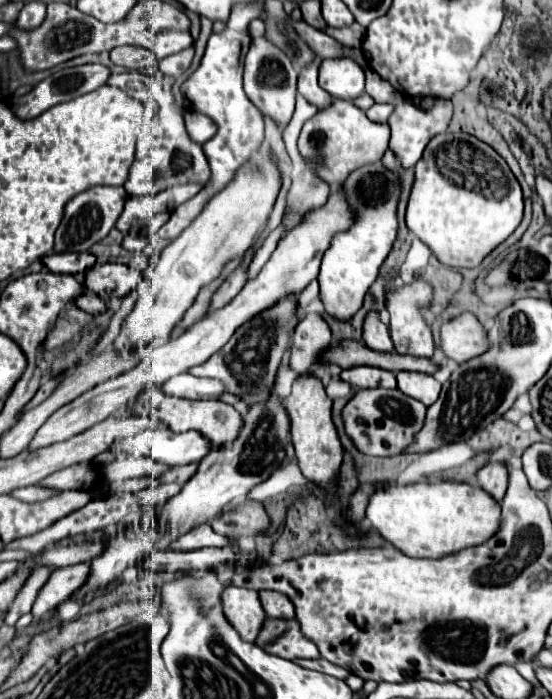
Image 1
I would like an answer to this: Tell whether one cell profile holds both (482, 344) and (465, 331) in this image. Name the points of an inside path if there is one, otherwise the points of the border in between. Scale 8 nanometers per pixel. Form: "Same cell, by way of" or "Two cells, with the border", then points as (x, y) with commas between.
Same cell, by way of (474, 336)

